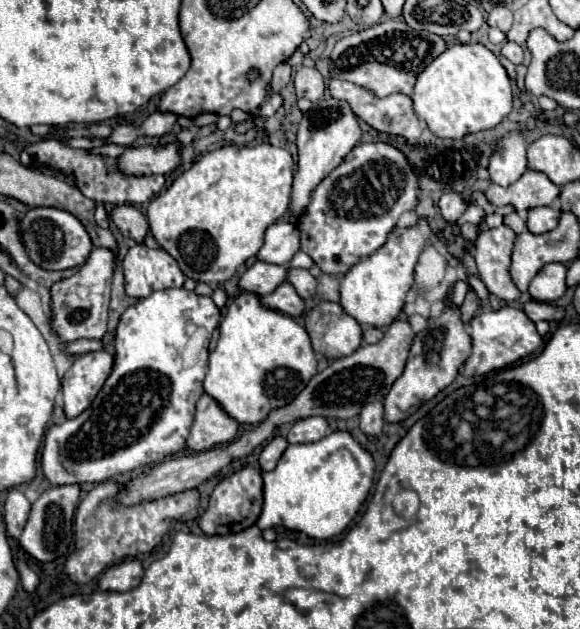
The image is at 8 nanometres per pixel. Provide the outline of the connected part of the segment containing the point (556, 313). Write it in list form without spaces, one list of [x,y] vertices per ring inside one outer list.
[[[528,300],[522,310],[532,322],[540,322],[540,320],[552,322],[552,320],[560,320],[564,316],[564,308],[548,304],[548,302],[538,302],[538,300]]]

